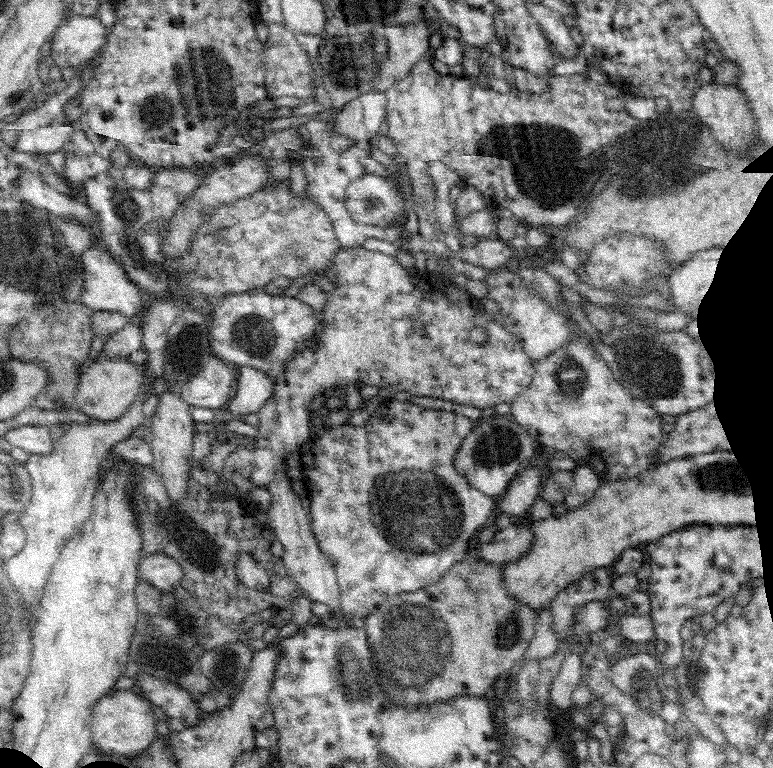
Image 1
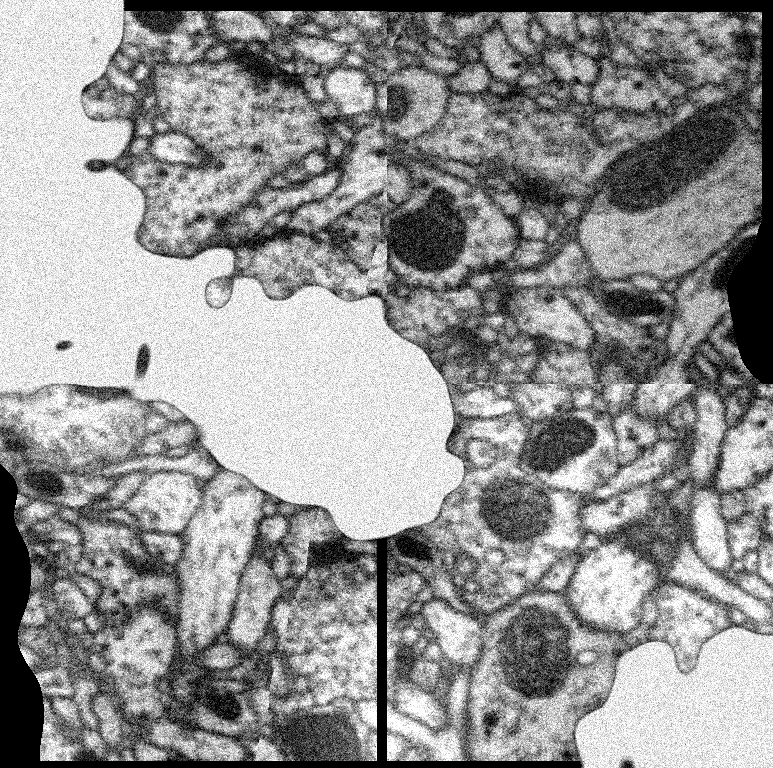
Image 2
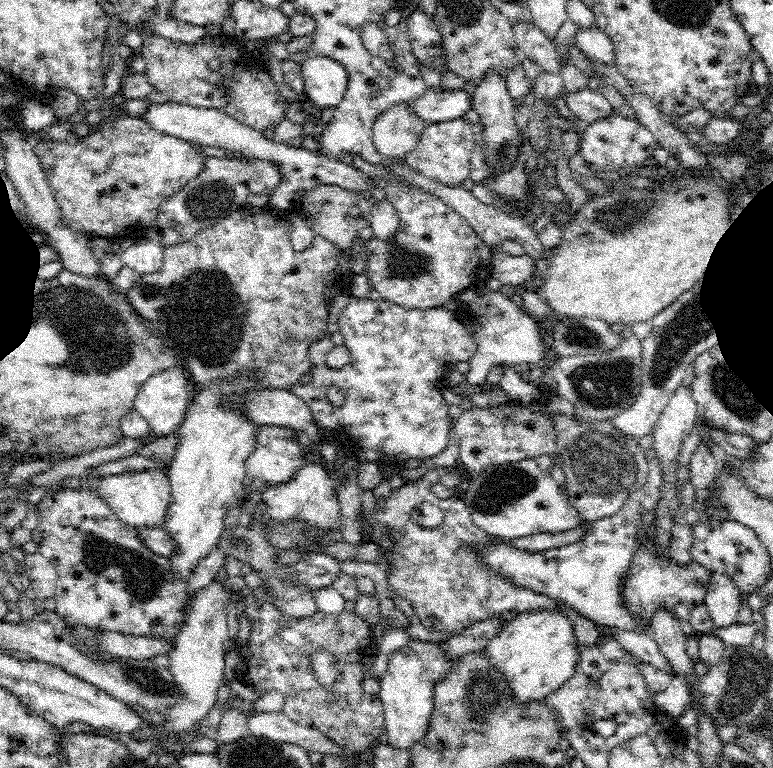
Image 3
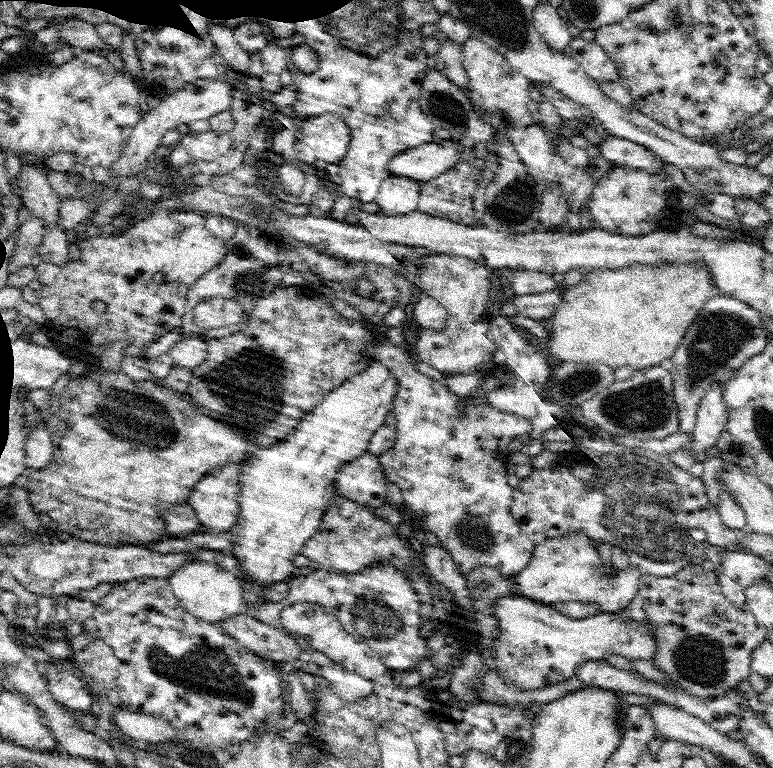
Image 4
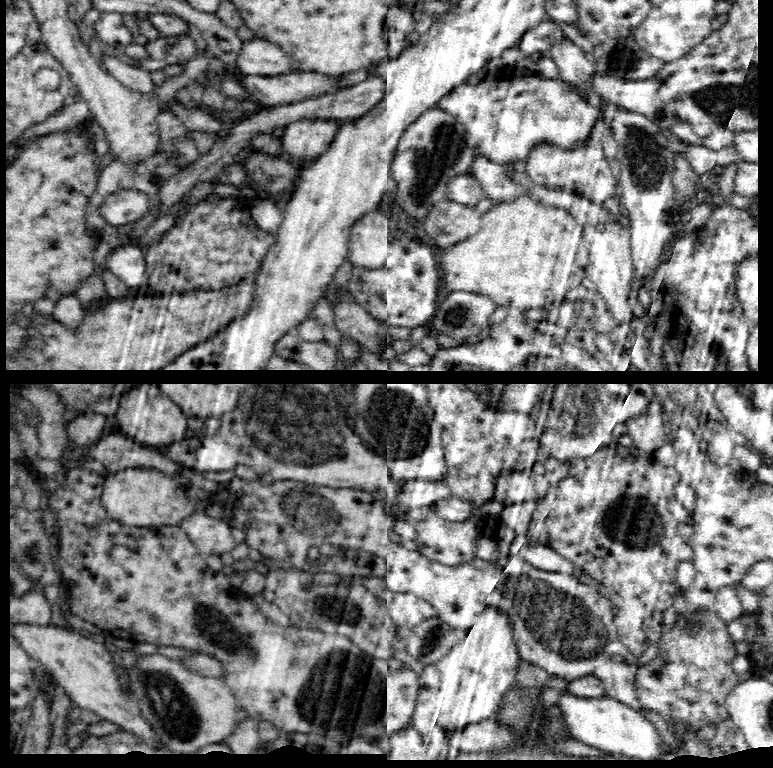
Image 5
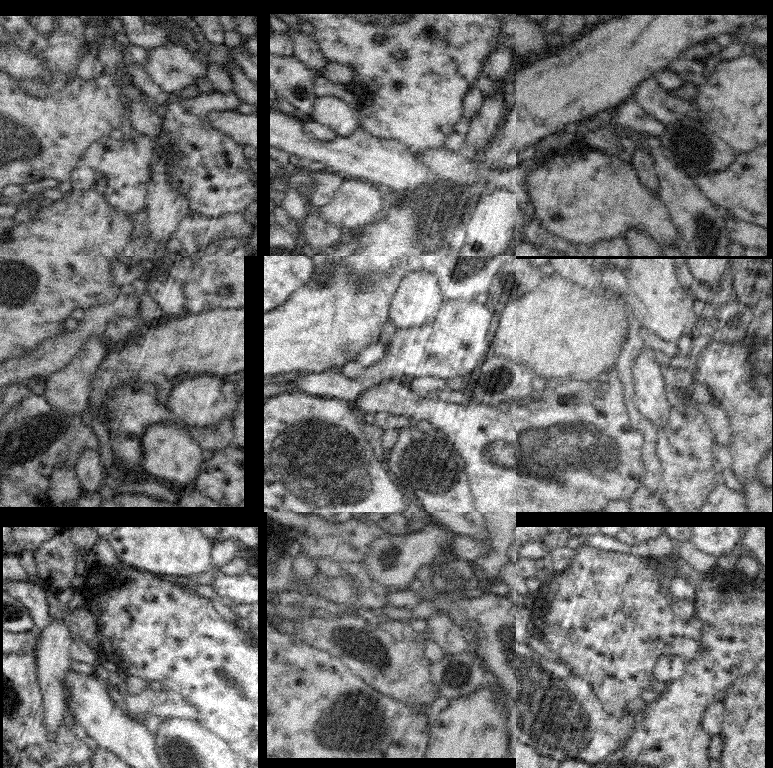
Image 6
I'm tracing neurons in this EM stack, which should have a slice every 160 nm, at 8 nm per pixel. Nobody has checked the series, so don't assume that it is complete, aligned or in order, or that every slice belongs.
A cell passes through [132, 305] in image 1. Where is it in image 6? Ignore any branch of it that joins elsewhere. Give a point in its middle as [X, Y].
[171, 457]

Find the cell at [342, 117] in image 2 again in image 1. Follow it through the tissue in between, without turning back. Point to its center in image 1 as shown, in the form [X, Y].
[302, 12]

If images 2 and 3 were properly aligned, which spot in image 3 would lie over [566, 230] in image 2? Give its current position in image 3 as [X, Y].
[549, 255]

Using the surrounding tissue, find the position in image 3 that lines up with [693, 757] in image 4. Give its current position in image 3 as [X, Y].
[625, 701]

